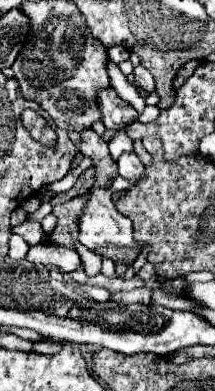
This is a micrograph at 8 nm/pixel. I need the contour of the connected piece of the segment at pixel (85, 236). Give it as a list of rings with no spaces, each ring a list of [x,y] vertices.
[[[117,176],[110,188],[93,190],[89,198],[89,206],[85,206],[85,214],[81,214],[79,240],[89,250],[99,246],[125,246],[137,248],[137,240],[133,236],[133,222],[123,216],[111,198],[115,191],[128,190],[133,185]]]

